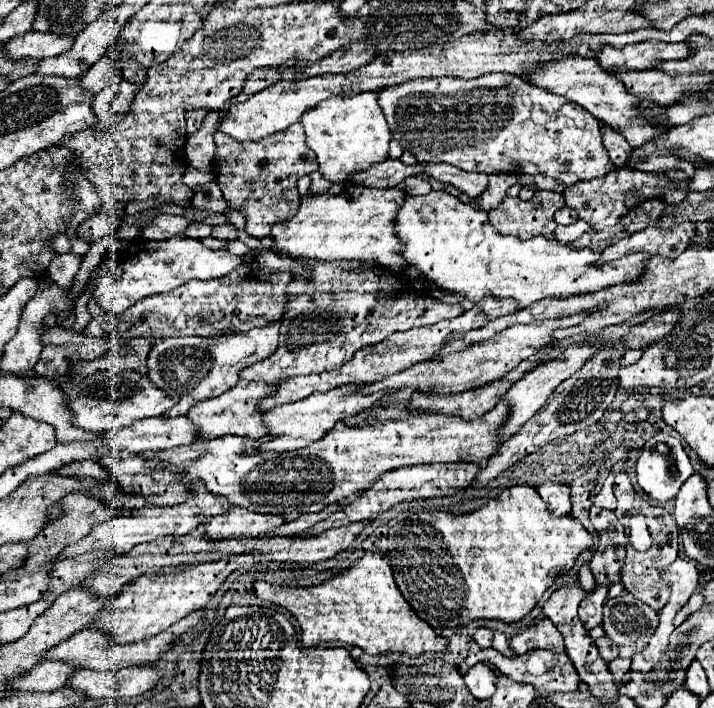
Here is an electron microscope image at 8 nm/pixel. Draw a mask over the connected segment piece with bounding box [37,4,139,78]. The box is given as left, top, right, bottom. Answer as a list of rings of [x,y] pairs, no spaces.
[[[121,4],[117,8],[107,10],[105,14],[101,14],[101,18],[97,18],[97,22],[91,22],[75,40],[73,48],[63,52],[61,56],[53,56],[53,58],[45,58],[39,62],[39,70],[37,74],[47,74],[47,76],[65,76],[65,78],[79,78],[81,74],[85,74],[85,70],[89,70],[89,66],[93,66],[113,44],[115,40],[121,36],[123,26],[127,24],[127,20],[139,10],[139,6],[131,6],[131,4]]]

